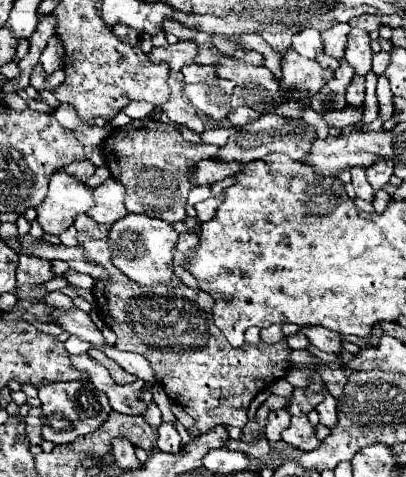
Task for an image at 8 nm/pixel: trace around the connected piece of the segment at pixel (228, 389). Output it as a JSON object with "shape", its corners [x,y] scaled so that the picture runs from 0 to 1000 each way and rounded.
{"shape":[[[195,488],[190,501],[209,522],[204,535],[254,556],[268,572],[264,589],[234,585],[229,618],[239,627],[244,665],[288,702],[283,727],[293,736],[342,740],[372,757],[387,803],[406,816],[416,836],[441,845],[480,878],[466,912],[490,916],[530,891],[603,895],[608,857],[628,828],[663,803],[702,790],[707,774],[722,769],[712,757],[717,727],[702,715],[687,723],[569,727],[559,706],[525,677],[525,623],[515,614],[456,597],[382,597],[362,606],[293,572],[268,543],[273,526],[259,501],[229,501],[209,488]]]}

